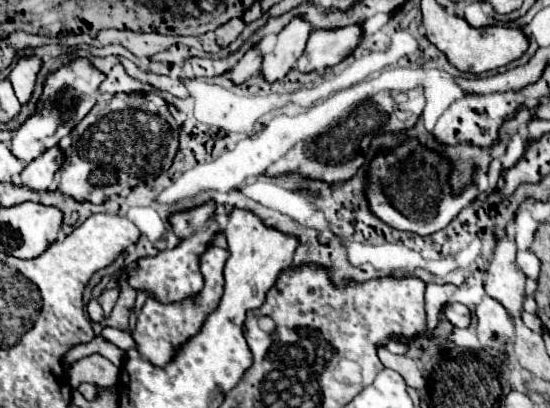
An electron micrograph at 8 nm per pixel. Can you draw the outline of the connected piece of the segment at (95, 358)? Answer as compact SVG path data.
M91 354L87 358L77 360L71 372L73 386L79 386L81 382L91 382L109 388L115 386L117 378L119 378L119 368L115 368L115 364L101 354Z

